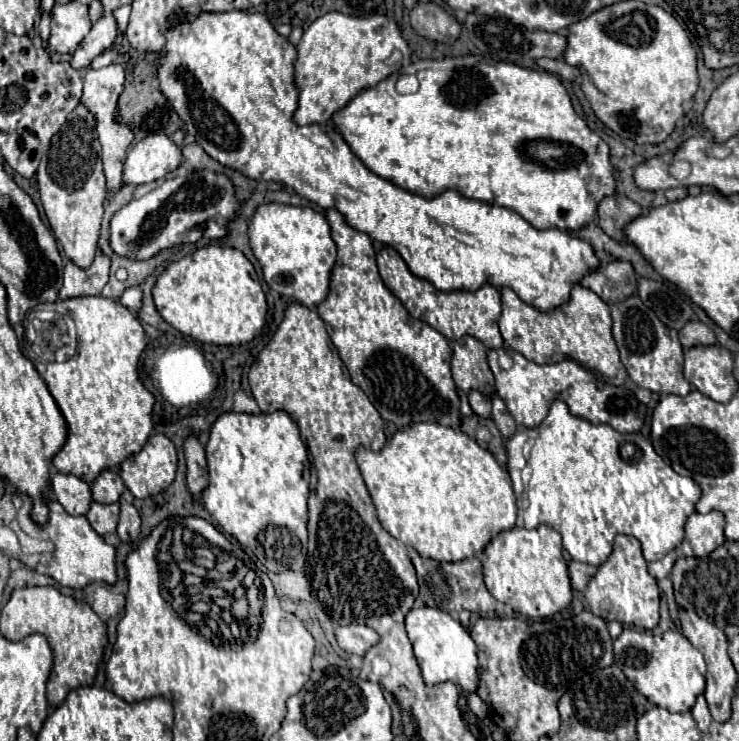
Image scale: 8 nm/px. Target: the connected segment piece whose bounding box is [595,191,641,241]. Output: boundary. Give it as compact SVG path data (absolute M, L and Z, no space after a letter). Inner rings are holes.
M615 191L613 195L605 197L599 207L597 207L597 219L595 223L615 241L623 241L623 227L641 215L641 207L637 203L633 203L631 199L627 199L625 195L621 195L619 191Z

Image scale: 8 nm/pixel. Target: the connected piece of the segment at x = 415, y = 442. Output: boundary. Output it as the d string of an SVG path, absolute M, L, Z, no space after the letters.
M413 423L399 429L379 453L359 447L357 465L383 529L407 547L413 547L421 557L453 563L471 559L475 553L481 553L497 533L515 527L517 505L507 471L489 451L481 449L475 439L459 429L443 427L439 423Z

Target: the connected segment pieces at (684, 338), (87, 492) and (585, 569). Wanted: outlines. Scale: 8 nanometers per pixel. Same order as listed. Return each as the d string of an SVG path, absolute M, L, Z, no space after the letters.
M689 321L681 331L679 331L679 339L681 345L687 347L695 347L695 345L715 345L715 333L701 321Z
M57 473L51 479L53 485L53 493L57 497L57 501L65 507L65 511L69 515L85 515L89 511L91 505L91 487L75 477L75 475L65 475L65 473Z
M571 561L569 563L569 575L571 575L571 583L573 583L573 589L583 593L589 579L595 575L597 567L595 565L589 565L589 563L579 563L579 561Z

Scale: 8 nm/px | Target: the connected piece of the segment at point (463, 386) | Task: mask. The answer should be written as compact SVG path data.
M461 337L451 343L453 361L451 371L457 387L463 393L477 389L479 393L493 397L495 395L495 379L487 363L487 347L475 337Z

